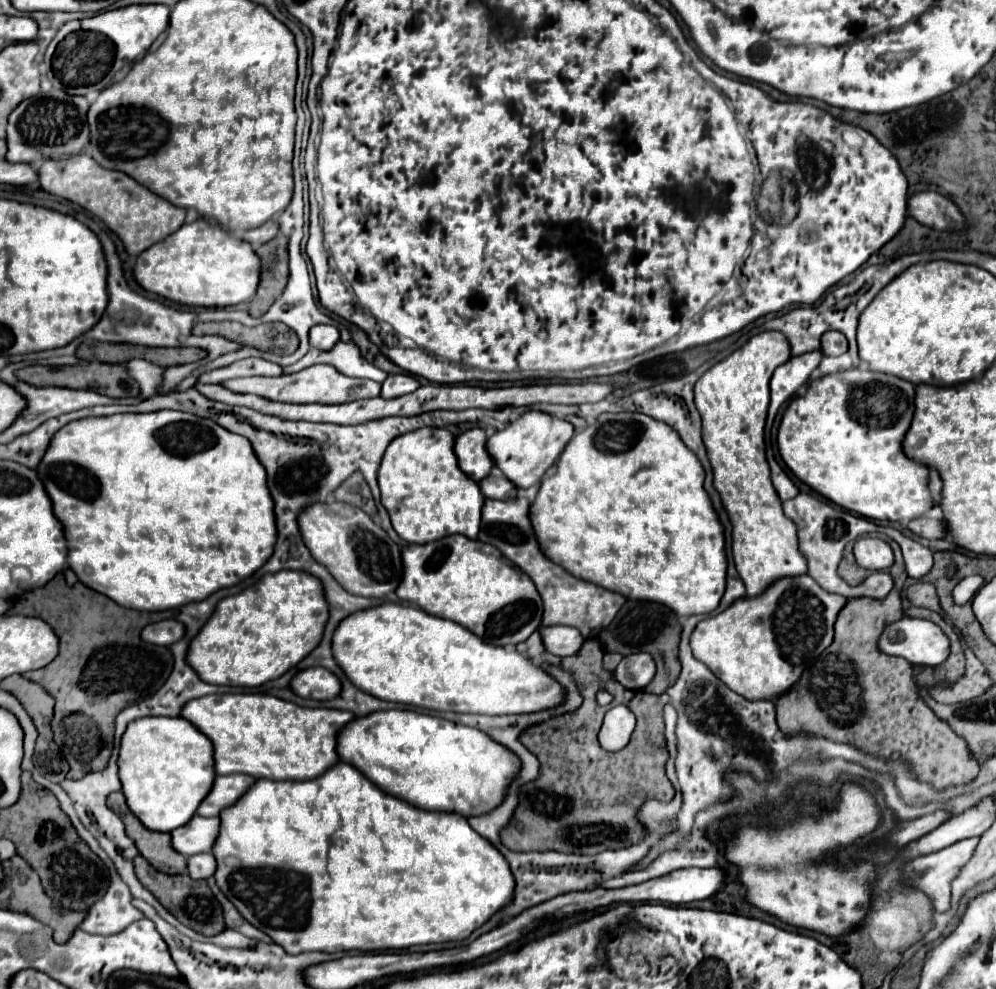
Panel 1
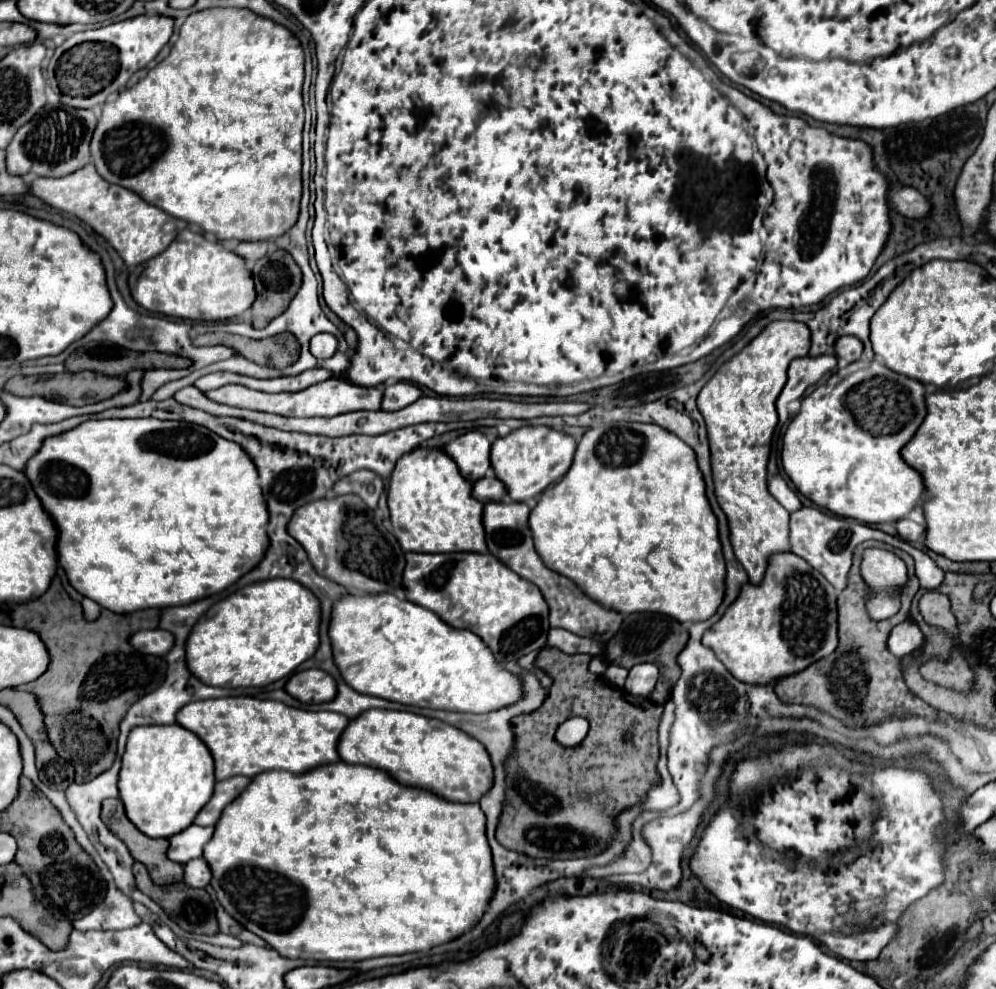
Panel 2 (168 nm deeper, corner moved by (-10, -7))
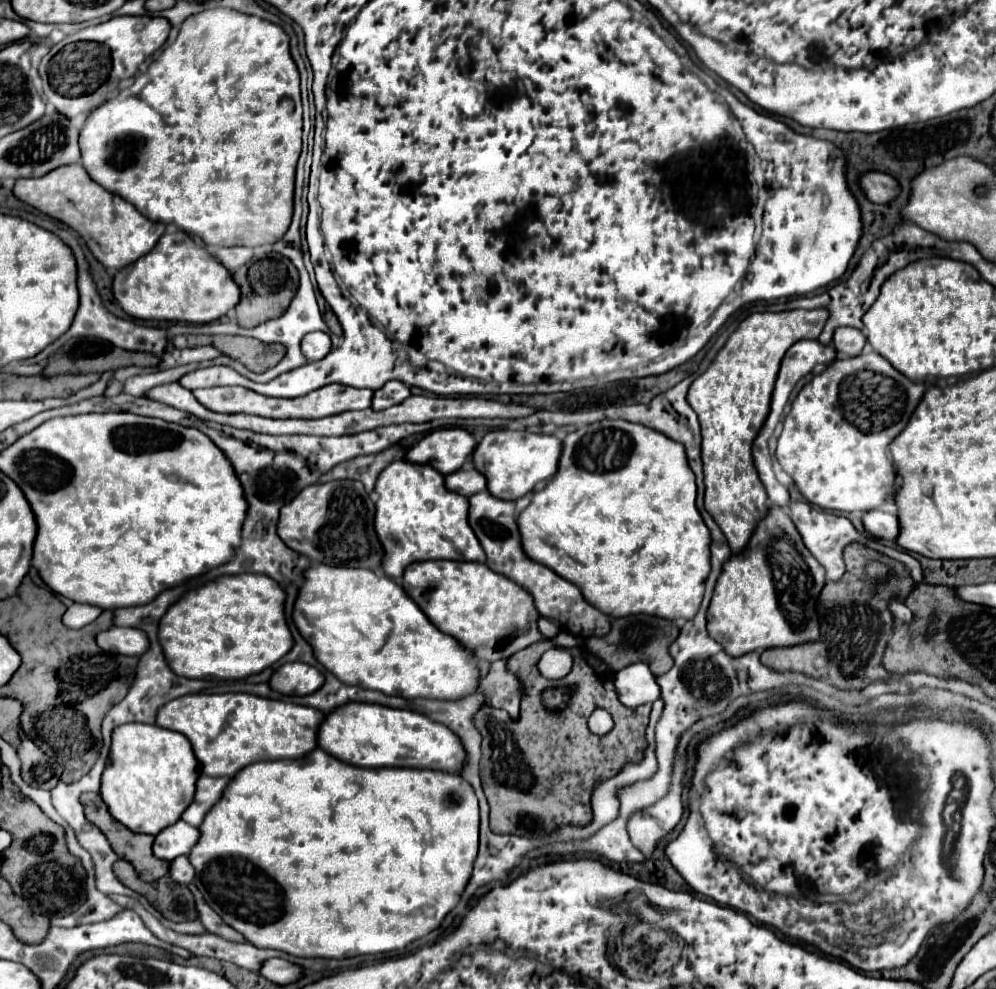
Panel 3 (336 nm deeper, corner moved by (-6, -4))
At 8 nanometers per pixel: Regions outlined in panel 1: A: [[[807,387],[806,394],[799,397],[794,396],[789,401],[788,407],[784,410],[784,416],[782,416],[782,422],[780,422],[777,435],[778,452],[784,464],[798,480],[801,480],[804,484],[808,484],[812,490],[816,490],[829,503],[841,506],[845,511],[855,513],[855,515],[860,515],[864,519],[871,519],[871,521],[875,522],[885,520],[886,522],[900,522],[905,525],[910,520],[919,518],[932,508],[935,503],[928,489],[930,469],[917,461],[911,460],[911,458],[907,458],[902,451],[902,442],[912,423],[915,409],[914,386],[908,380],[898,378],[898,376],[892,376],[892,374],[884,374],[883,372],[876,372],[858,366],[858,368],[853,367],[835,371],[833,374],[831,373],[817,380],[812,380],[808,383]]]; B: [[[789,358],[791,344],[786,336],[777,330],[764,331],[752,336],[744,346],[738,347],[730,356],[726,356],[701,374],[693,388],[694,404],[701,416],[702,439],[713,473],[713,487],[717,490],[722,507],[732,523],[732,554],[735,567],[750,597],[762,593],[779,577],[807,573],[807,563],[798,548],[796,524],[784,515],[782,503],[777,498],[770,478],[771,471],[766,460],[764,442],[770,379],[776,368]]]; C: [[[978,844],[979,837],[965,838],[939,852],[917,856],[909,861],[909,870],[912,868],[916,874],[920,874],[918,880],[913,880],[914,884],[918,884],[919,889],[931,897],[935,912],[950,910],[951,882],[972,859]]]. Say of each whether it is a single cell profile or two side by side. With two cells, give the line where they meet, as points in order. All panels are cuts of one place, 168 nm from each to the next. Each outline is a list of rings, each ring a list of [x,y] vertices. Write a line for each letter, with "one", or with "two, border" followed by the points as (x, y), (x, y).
A: one
B: one
C: one

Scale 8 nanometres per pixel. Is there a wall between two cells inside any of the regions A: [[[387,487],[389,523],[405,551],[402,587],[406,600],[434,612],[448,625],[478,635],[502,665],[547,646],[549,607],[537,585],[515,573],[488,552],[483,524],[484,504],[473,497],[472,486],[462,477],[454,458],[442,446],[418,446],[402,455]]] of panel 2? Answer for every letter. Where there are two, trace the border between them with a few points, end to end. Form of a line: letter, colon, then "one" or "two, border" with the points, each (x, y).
A: two, border (405, 552), (447, 552), (488, 552)

